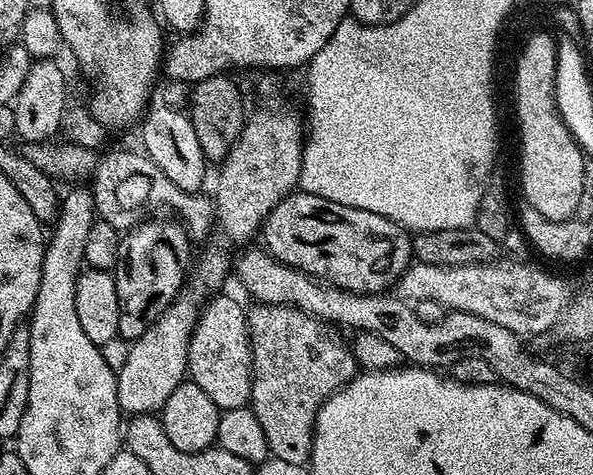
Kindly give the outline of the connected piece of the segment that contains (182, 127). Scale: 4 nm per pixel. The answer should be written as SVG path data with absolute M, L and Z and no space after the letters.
M161 104L153 105L143 115L139 130L139 145L146 151L149 160L162 172L166 172L171 182L191 194L201 193L205 189L204 177L207 176L210 166L202 152L202 144L198 144L198 132L194 132L192 119L183 109L176 110Z

